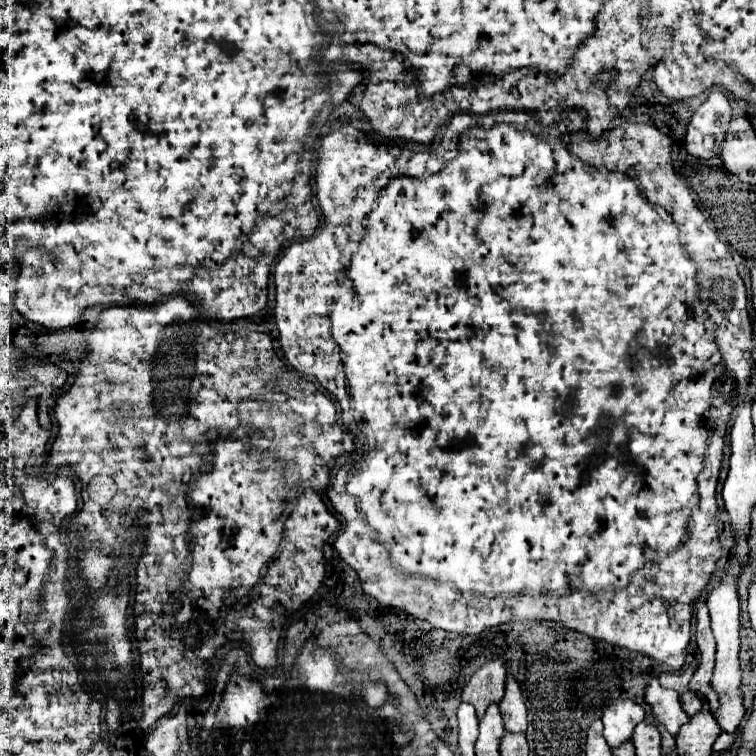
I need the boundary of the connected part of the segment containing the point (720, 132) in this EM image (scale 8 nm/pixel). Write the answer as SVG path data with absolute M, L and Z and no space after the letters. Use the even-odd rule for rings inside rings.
M714 90L706 102L694 112L684 146L696 158L714 158L722 150L722 142L732 120L732 108L724 92Z

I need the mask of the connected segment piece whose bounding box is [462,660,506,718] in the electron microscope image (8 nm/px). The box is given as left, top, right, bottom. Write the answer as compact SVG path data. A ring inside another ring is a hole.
M496 660L492 664L484 664L484 668L480 668L472 676L472 680L466 684L466 688L462 692L462 700L472 704L476 708L478 718L482 718L486 708L492 702L502 700L504 682L506 682L506 670L500 660Z

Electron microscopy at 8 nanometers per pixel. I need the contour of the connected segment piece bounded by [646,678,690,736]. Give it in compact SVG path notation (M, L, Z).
M654 678L650 682L650 686L646 688L646 702L652 706L654 718L666 726L666 730L676 736L676 732L680 730L682 724L686 724L690 718L686 716L686 712L680 708L680 700L678 700L678 692L674 690L666 690L658 684L658 680Z

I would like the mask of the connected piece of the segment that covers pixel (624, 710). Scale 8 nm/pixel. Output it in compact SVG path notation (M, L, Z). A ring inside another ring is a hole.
M618 700L612 702L602 716L604 722L604 738L612 750L620 748L620 744L632 738L636 724L644 720L644 708L634 704L632 700Z

